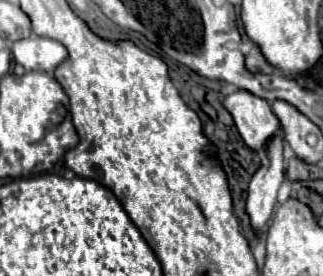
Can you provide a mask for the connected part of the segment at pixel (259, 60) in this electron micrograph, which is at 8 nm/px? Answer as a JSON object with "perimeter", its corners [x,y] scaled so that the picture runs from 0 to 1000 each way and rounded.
{"perimeter":[[[783,170],[771,185],[771,199],[759,207],[759,243],[777,257],[777,264],[845,264],[851,250],[820,221],[820,207],[808,199],[808,185],[796,170]]]}

